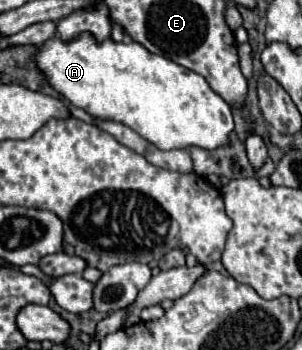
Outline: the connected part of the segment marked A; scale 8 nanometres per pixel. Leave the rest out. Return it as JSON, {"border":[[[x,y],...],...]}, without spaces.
{"border":[[[79,33],[71,41],[47,39],[33,55],[45,81],[71,105],[85,109],[95,119],[117,121],[131,127],[159,149],[203,147],[217,149],[227,143],[233,131],[233,115],[209,83],[173,63],[167,57],[149,53],[141,43],[97,41],[91,33]]]}

